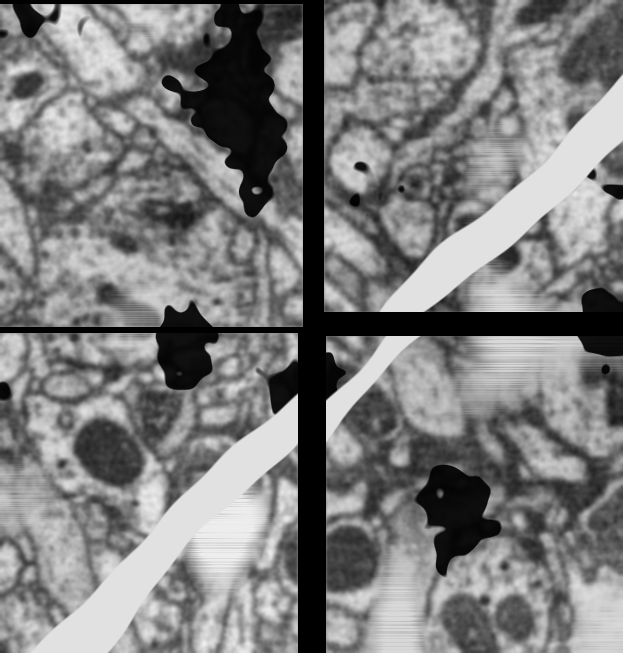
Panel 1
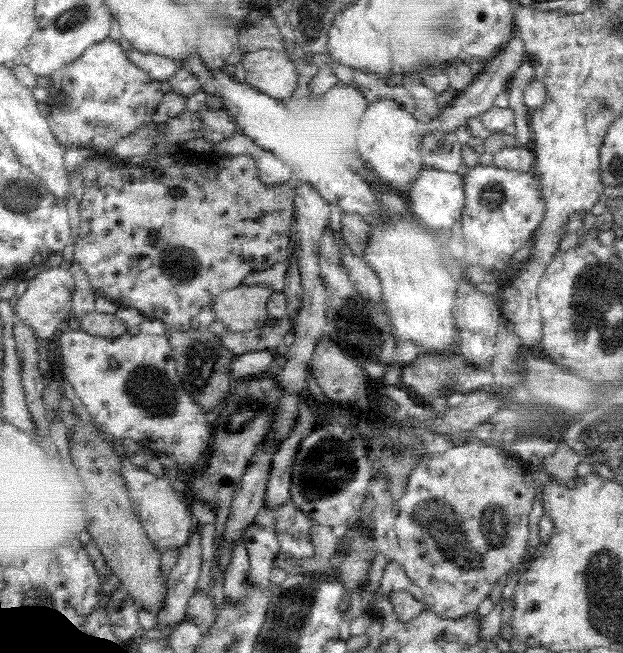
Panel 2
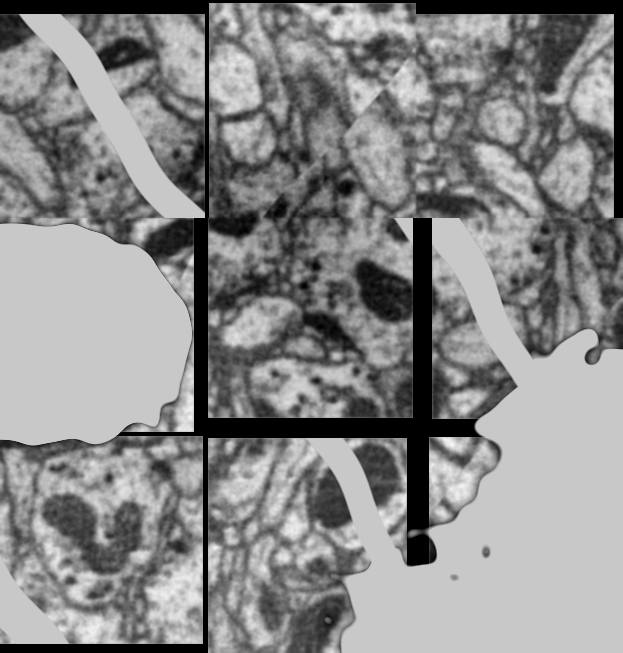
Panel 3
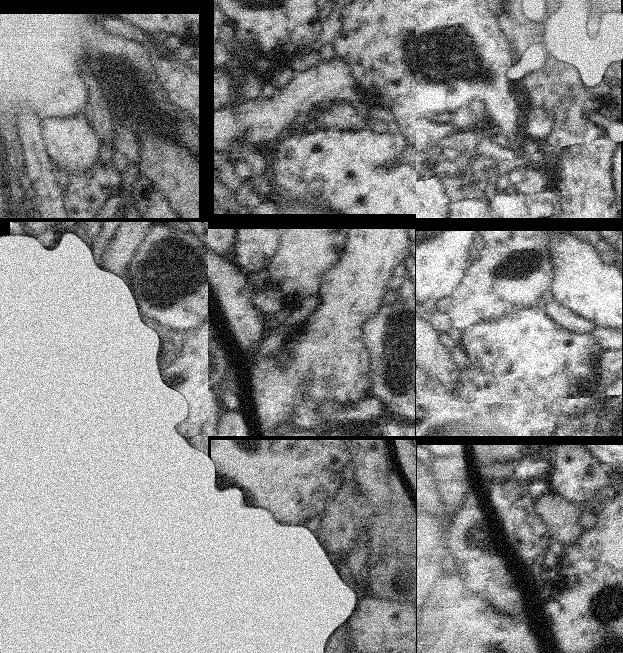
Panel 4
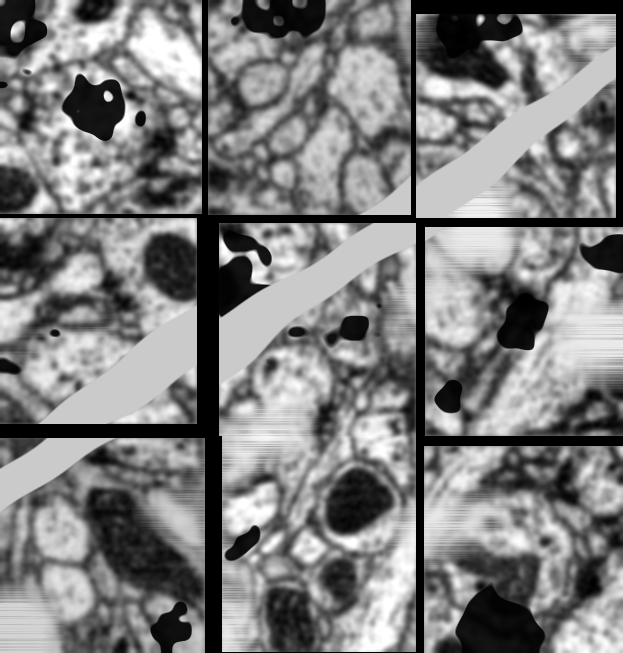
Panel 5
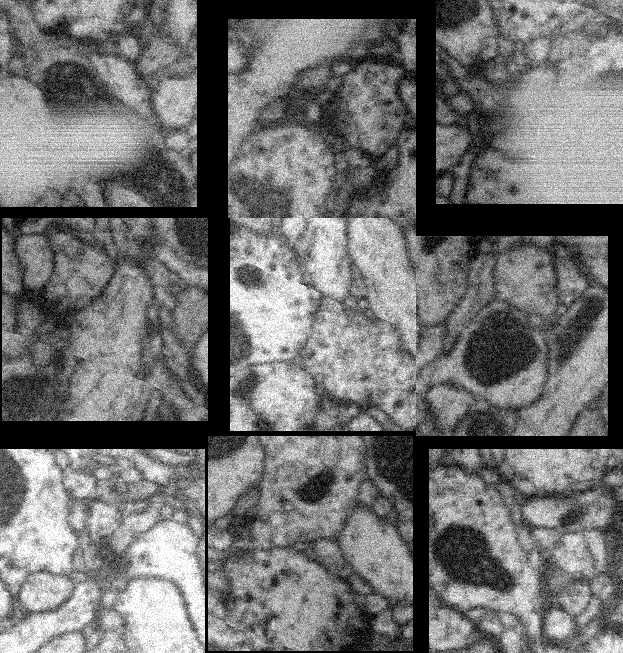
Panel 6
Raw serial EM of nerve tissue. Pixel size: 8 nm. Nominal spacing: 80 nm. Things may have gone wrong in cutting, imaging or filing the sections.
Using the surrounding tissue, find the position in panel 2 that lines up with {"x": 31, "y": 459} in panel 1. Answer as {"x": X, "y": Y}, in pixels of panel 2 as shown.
{"x": 76, "y": 399}

